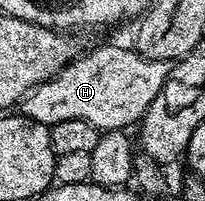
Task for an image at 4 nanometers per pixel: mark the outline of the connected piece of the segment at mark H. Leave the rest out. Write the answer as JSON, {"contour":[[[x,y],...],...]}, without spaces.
{"contour":[[[104,44],[101,48],[92,48],[71,60],[58,75],[43,80],[37,88],[33,88],[22,101],[23,115],[30,117],[34,122],[54,125],[66,122],[70,118],[82,118],[82,122],[90,122],[90,126],[105,132],[128,130],[144,116],[144,111],[154,102],[154,98],[168,80],[169,61],[146,60],[135,50],[127,52],[116,44]]]}

